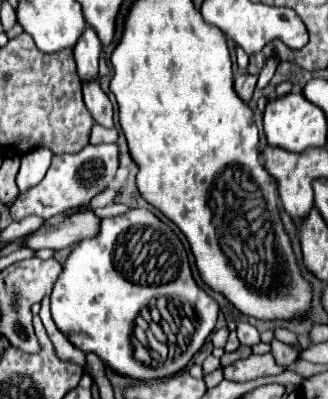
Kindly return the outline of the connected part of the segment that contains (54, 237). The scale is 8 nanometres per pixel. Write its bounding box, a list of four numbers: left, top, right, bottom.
[24,213,100,251]

